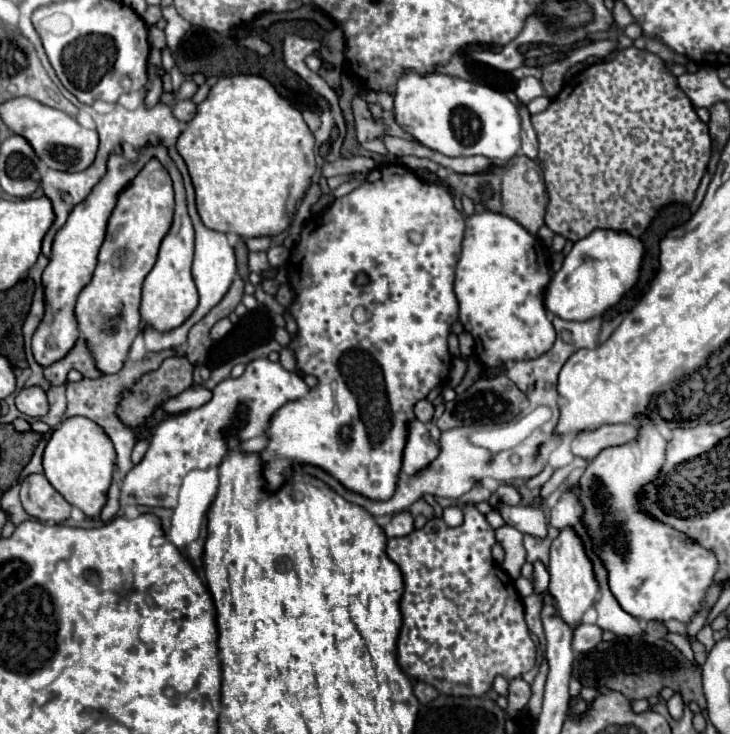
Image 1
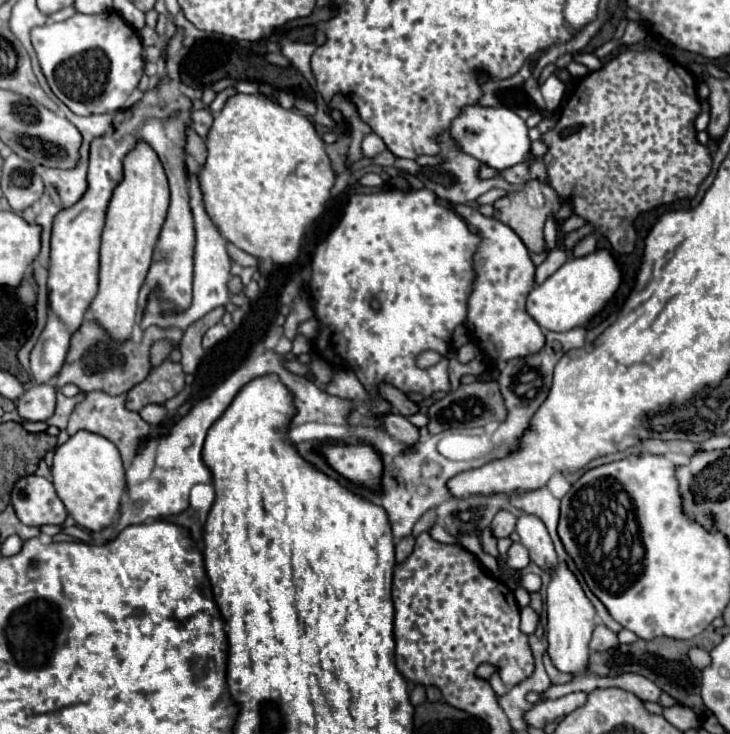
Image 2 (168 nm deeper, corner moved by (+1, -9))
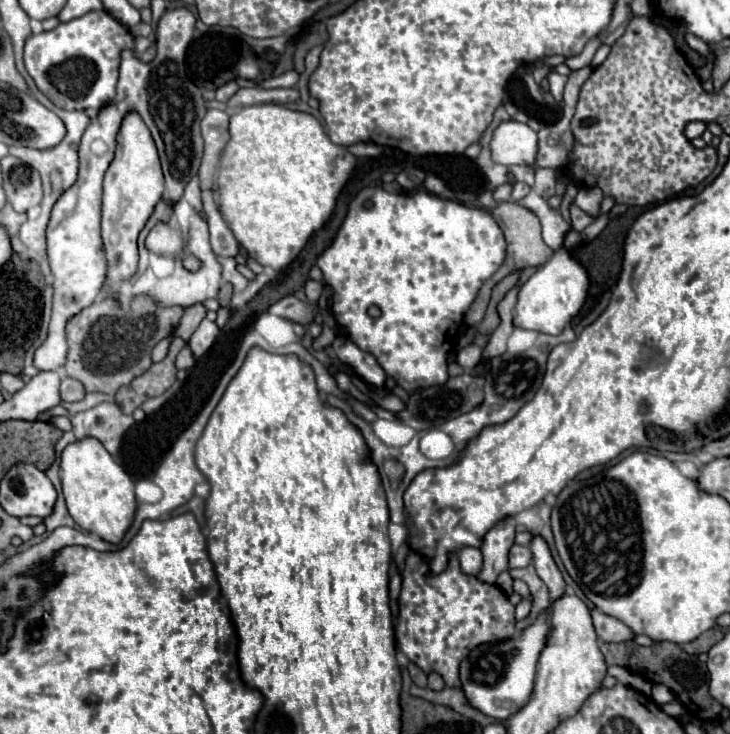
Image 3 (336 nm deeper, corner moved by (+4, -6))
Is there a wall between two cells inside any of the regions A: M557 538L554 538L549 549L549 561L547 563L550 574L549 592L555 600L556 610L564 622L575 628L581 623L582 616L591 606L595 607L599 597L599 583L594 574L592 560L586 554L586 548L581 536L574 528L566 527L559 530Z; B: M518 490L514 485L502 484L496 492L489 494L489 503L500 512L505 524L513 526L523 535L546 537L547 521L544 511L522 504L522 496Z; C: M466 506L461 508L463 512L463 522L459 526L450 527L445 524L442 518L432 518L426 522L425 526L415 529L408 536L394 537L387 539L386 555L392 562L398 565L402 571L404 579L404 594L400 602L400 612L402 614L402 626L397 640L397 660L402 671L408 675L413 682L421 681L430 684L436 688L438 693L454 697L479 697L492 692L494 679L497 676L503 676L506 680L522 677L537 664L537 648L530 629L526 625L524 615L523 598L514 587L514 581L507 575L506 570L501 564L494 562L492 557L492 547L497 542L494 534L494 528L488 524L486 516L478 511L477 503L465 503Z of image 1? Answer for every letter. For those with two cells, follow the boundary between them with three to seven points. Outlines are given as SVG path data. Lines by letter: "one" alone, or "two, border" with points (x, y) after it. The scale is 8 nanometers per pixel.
A: one
B: two, border (520, 503), (513, 505), (505, 503), (501, 499), (496, 504), (496, 507)
C: one

